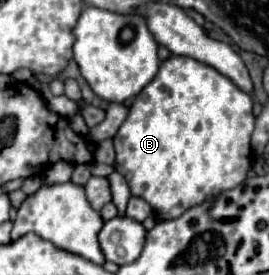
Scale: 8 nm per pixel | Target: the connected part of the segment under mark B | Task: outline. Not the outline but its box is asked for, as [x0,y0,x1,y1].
[115,56,253,220]

